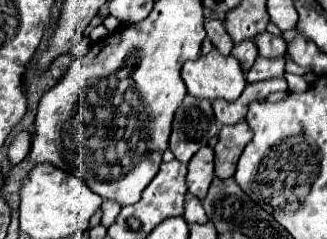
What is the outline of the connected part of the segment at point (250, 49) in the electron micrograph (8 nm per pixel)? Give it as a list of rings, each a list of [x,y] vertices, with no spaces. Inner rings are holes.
[[[246,39],[246,41],[240,41],[240,43],[236,43],[236,45],[234,45],[232,55],[240,61],[242,69],[244,69],[244,71],[248,71],[248,69],[250,69],[250,65],[254,63],[254,59],[258,57],[258,49],[256,49],[256,45],[254,45],[254,41],[252,41],[252,39]]]

